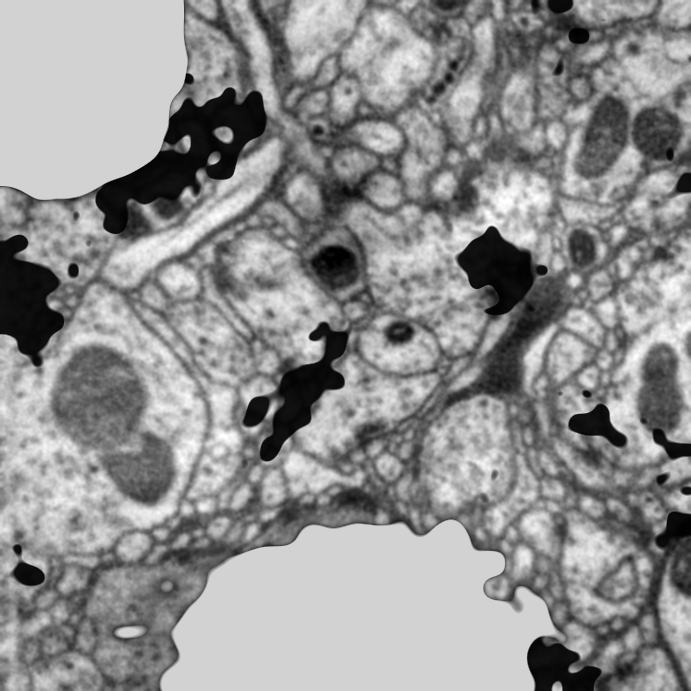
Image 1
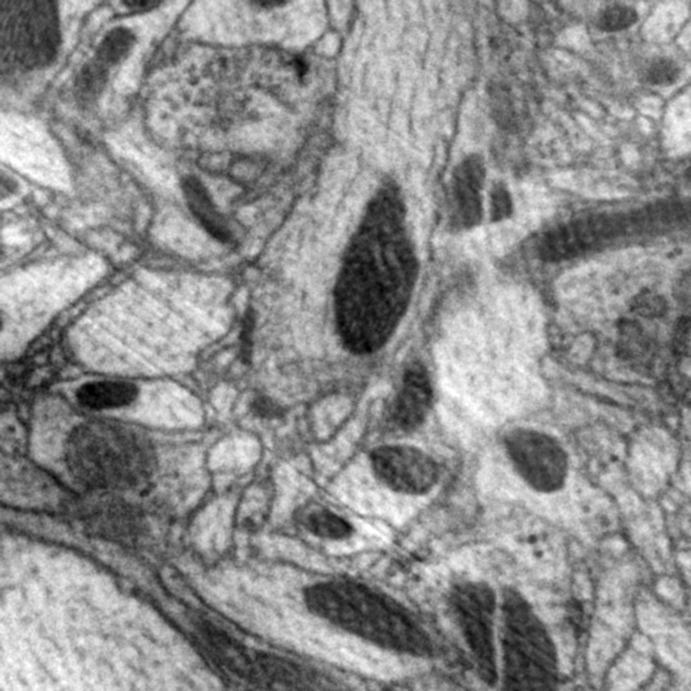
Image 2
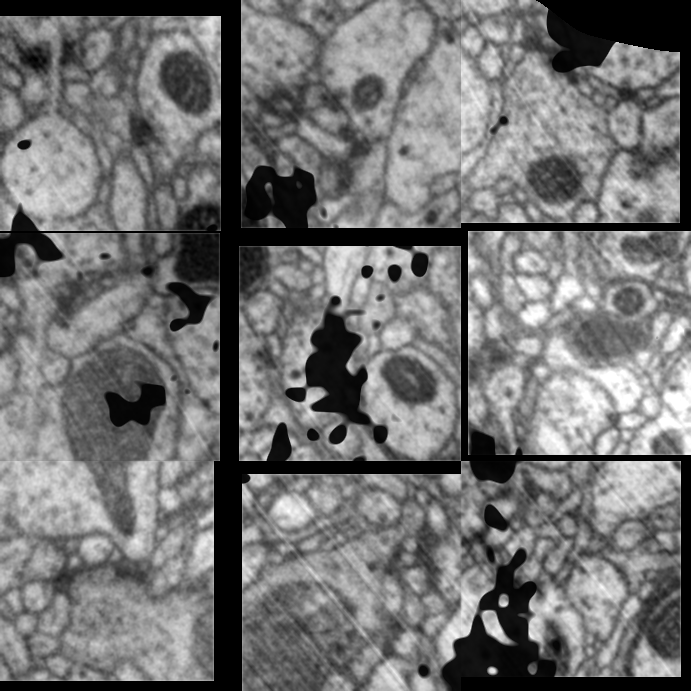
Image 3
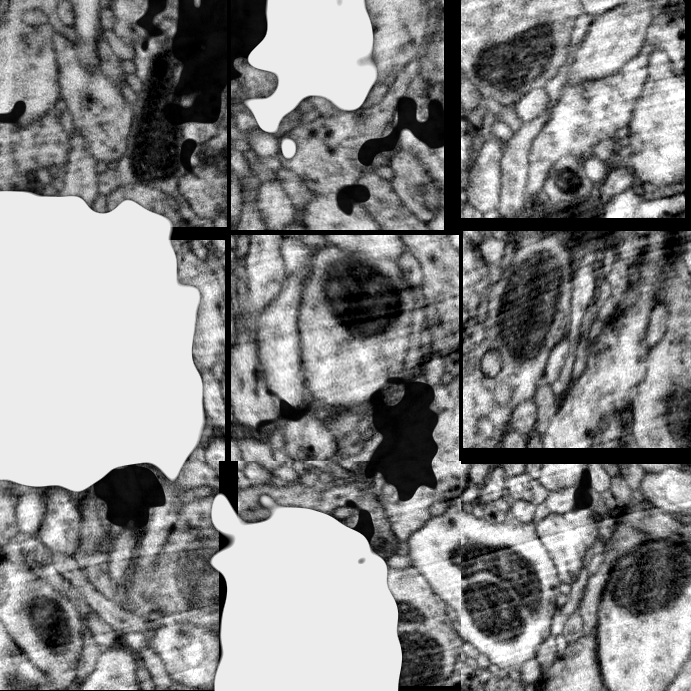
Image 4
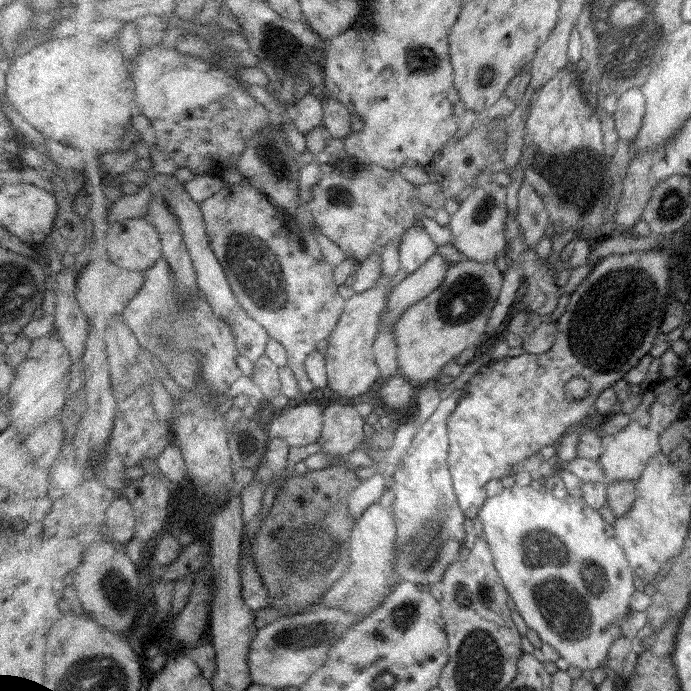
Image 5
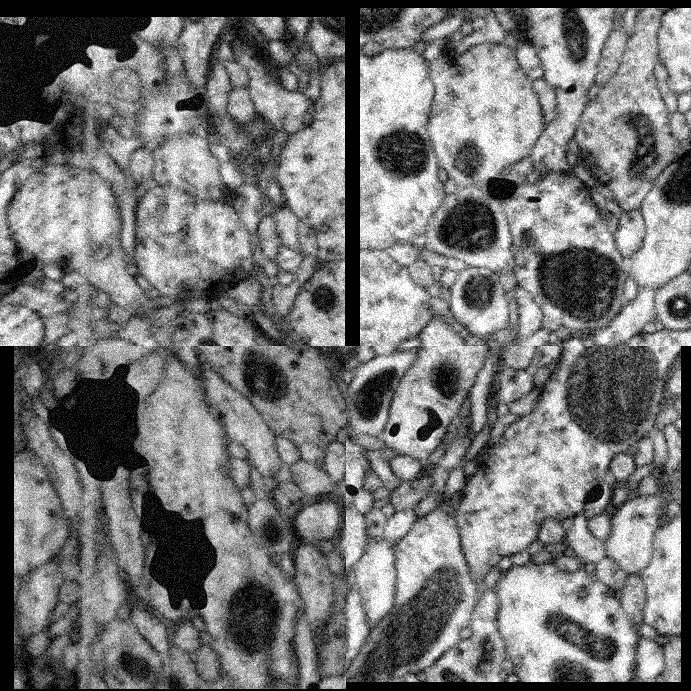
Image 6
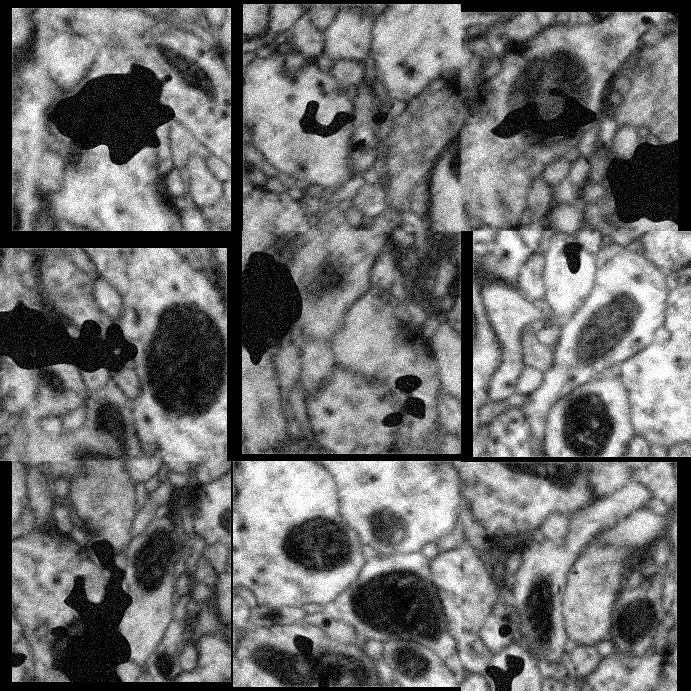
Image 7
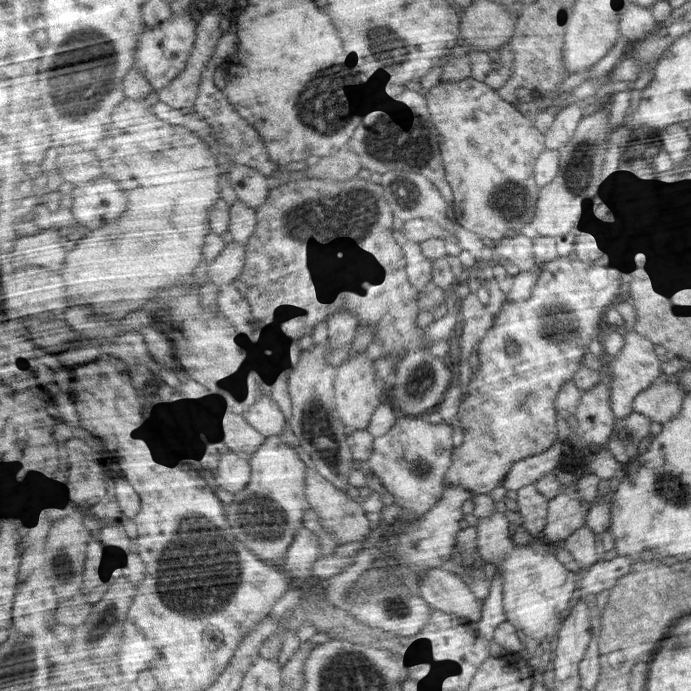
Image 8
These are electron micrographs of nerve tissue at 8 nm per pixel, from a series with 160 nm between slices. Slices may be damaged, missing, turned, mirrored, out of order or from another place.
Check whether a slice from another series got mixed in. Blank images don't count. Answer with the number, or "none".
2

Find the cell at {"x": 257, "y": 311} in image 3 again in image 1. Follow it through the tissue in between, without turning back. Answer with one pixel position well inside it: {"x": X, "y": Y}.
{"x": 181, "y": 282}

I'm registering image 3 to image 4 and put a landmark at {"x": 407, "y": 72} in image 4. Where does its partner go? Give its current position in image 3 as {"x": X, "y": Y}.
{"x": 471, "y": 154}

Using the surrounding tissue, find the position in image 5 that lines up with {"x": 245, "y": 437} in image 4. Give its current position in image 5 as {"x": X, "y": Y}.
{"x": 338, "y": 394}

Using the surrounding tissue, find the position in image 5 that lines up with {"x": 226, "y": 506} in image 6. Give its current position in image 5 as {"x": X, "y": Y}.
{"x": 216, "y": 405}

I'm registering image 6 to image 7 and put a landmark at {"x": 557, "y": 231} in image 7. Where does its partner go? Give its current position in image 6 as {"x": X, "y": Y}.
{"x": 369, "y": 517}

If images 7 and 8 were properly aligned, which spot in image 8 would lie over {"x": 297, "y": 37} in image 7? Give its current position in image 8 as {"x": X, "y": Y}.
{"x": 534, "y": 499}

